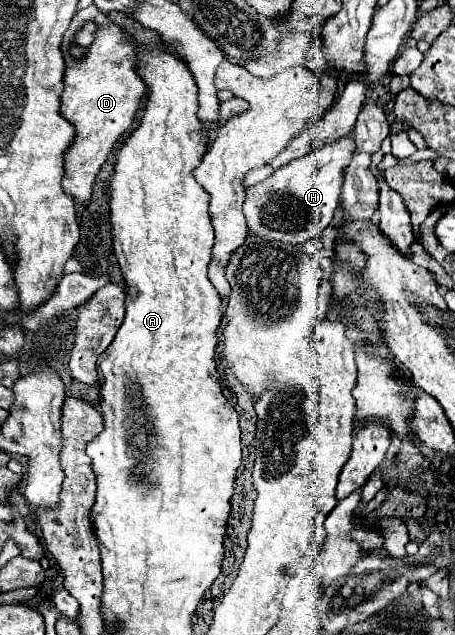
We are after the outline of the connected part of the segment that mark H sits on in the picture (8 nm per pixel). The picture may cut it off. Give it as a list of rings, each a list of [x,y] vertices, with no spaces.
[[[353,135],[339,137],[333,143],[315,149],[285,167],[277,169],[269,179],[247,189],[243,213],[247,217],[249,231],[265,239],[275,239],[291,245],[305,243],[307,239],[319,237],[333,219],[333,213],[341,201],[341,187],[345,169],[353,159],[355,139]]]

